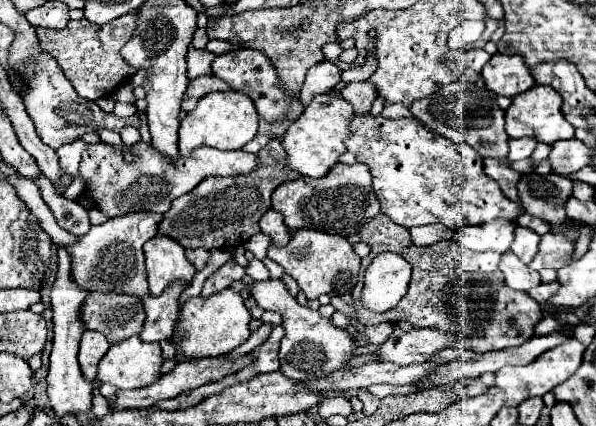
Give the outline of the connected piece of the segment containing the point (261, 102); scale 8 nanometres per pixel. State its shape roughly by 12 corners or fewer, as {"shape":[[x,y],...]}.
{"shape":[[224,52],[212,74],[254,100],[260,118],[286,118],[290,96],[262,52]]}

